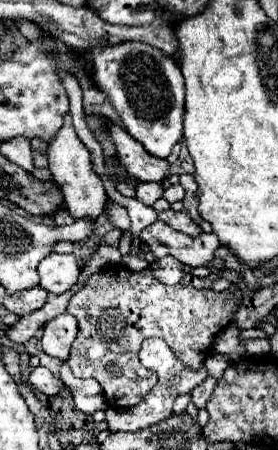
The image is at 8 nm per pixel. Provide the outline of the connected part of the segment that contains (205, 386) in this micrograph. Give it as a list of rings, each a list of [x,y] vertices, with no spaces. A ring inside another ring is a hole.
[[[205,378],[193,392],[191,392],[191,402],[197,406],[197,408],[205,408],[205,404],[207,404],[207,398],[213,394],[213,390],[215,390],[215,378]]]

